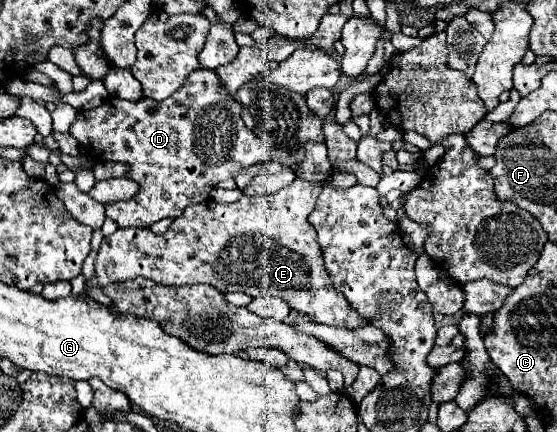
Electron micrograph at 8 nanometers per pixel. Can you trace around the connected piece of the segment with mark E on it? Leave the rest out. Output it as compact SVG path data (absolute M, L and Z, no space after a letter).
M297 177L275 195L241 197L231 205L219 205L211 199L189 205L161 235L155 235L151 229L117 229L103 239L95 259L95 275L87 281L81 297L89 299L87 291L91 287L105 287L135 277L147 277L167 287L207 283L223 293L243 291L251 297L281 297L291 309L311 315L317 323L347 329L363 327L365 319L335 291L323 267L315 229L309 223L319 193L321 187Z

